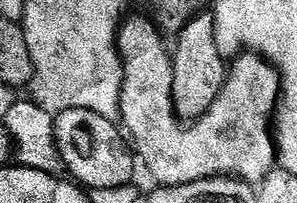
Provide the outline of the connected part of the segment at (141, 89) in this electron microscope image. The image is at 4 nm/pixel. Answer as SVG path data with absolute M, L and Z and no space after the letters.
M126 17L122 21L117 32L117 52L121 55L121 117L120 125L123 127L124 133L127 135L128 141L131 143L132 149L135 151L136 157L145 165L145 170L154 178L154 183L161 186L182 186L183 184L191 184L198 182L204 178L240 178L242 182L250 184L260 184L265 177L275 168L277 160L277 148L275 145L275 130L271 123L275 118L275 107L277 100L281 96L281 80L276 70L261 57L260 54L252 52L242 52L232 59L231 65L227 70L225 83L221 85L221 91L216 100L207 108L207 112L203 116L199 116L191 123L184 123L178 118L177 113L173 110L173 93L171 92L171 84L173 83L173 64L170 55L167 53L167 46L161 43L163 37L162 31L159 29L156 21L145 18Z

